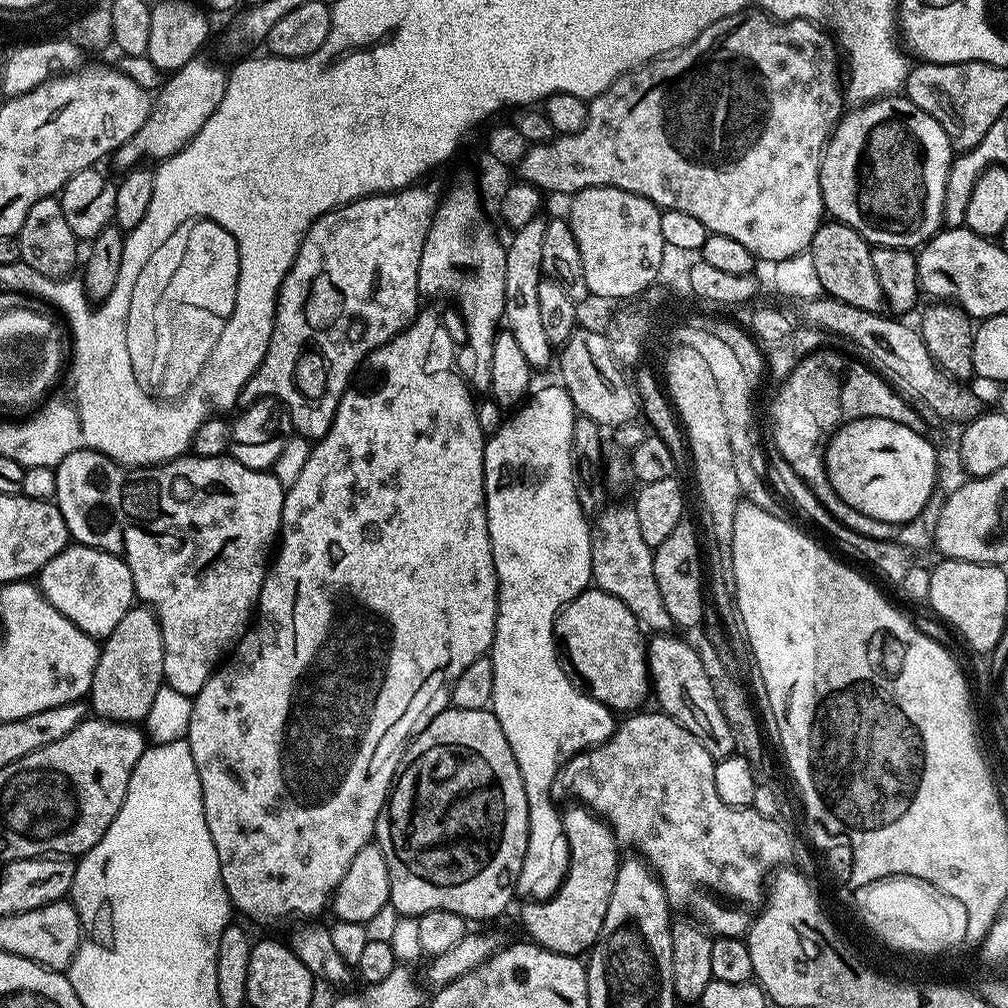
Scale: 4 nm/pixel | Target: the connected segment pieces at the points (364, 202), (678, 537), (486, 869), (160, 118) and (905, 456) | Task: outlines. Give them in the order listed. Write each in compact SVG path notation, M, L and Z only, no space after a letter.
M409 186L401 188L399 192L386 192L374 196L362 196L358 200L351 200L340 208L332 208L326 214L322 214L310 226L306 238L302 238L300 249L296 255L296 261L286 274L286 278L280 287L280 293L276 299L276 317L274 318L274 330L270 338L270 346L262 358L260 365L256 367L256 373L246 382L246 386L240 392L239 403L247 406L261 398L271 398L280 401L288 409L288 415L292 418L293 429L309 442L322 439L326 430L334 422L334 414L338 402L349 391L352 380L352 371L360 363L367 361L375 348L380 348L396 336L399 336L418 315L416 303L422 300L418 292L418 258L422 258L422 246L426 242L426 234L432 225L432 216L436 213L438 203L437 193L432 193L428 188L421 186Z
M685 518L667 535L666 540L652 553L654 578L658 578L658 590L662 590L662 602L666 602L666 611L670 613L673 625L679 628L696 628L704 616L704 598L706 602L706 584L700 581L700 540L696 537L696 528Z
M445 708L427 721L400 753L396 779L384 809L378 814L374 843L386 858L386 870L390 870L391 911L396 911L397 917L450 911L468 922L502 915L516 896L527 841L526 790L498 718L488 708Z
M203 58L186 62L186 66L171 73L155 93L152 113L150 118L146 118L142 130L138 130L134 138L130 138L114 153L114 161L120 170L127 170L141 162L159 162L181 152L194 138L194 134L202 130L206 118L218 110L218 102L222 102L222 94L226 94L227 85L228 72Z
M890 418L844 424L824 448L824 465L834 490L842 501L870 518L907 526L923 514L936 488L936 448L926 437Z

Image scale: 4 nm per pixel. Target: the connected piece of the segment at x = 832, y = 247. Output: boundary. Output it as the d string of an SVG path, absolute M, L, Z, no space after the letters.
M821 223L820 229L814 234L810 249L814 270L818 270L818 278L822 282L824 292L833 300L841 300L862 310L880 312L884 295L882 286L878 286L878 274L874 270L872 248L868 241L849 224L828 223Z

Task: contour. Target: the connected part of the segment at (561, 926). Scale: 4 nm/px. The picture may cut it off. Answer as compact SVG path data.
M575 806L576 808L564 808L564 833L568 843L568 873L562 882L562 886L551 896L549 900L529 900L521 903L520 924L528 931L527 939L533 944L567 956L579 957L587 953L592 945L600 939L602 922L606 918L606 906L610 906L610 898L616 881L616 869L622 863L619 856L616 837L612 829L604 823L590 808Z

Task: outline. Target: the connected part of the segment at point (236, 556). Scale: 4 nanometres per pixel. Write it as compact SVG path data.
M89 448L74 450L74 454L64 454L62 462L57 464L56 470L56 495L54 503L62 514L68 527L69 537L77 544L85 544L91 548L100 548L122 557L132 575L132 585L136 591L135 599L141 605L150 606L156 614L156 620L162 630L162 646L164 647L164 684L178 690L178 694L196 697L206 686L218 665L236 647L236 643L244 637L254 620L260 602L260 591L264 585L270 567L270 557L274 552L274 545L280 535L280 519L286 489L280 484L278 478L268 470L247 468L242 466L230 454L214 457L200 457L195 454L185 454L176 460L167 460L164 464L151 466L125 466L105 454L95 452Z

